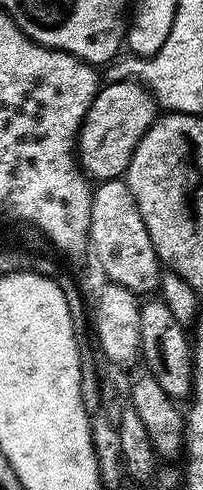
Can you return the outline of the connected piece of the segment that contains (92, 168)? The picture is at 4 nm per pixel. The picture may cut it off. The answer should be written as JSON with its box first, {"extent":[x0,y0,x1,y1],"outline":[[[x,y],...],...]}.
{"extent":[77,79,156,182],"outline":[[[132,79],[104,83],[93,98],[79,131],[77,159],[80,168],[95,182],[120,179],[133,158],[133,150],[137,150],[137,142],[141,142],[156,118],[155,97],[142,84]]]}

